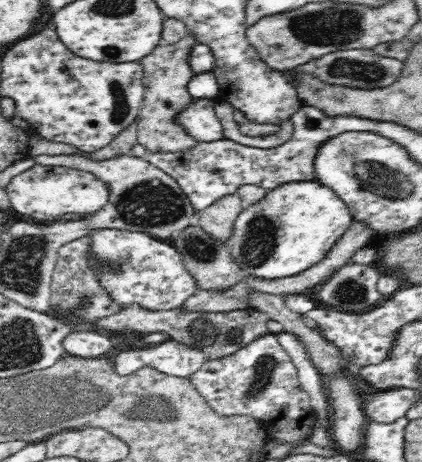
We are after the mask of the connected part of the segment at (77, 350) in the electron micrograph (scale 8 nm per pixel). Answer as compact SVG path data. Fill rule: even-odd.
M76 328L62 340L65 354L85 359L102 357L114 350L112 340L102 332L86 332Z

